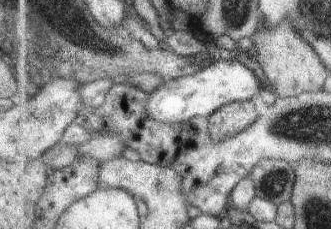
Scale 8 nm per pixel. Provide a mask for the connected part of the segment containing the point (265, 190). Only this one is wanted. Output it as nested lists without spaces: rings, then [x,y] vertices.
[[[270,158],[261,161],[252,174],[258,196],[281,206],[294,197],[298,181],[298,164]]]

